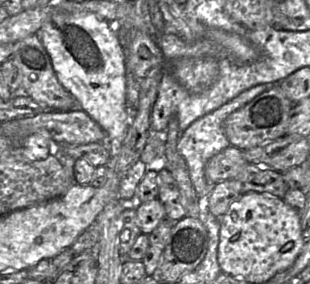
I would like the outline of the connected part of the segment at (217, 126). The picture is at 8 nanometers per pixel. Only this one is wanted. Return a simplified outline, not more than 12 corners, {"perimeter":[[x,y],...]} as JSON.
{"perimeter":[[258,84],[194,121],[182,132],[177,149],[186,162],[208,211],[211,185],[206,163],[230,146],[223,124],[273,84]]}

